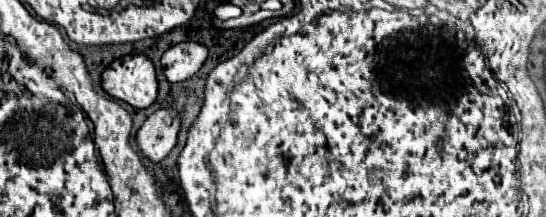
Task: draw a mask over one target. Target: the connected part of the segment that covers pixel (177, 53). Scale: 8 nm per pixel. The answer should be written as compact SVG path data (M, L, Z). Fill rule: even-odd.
M187 41L169 47L161 57L161 65L167 81L179 83L193 77L201 69L205 59L207 59L207 47L201 43Z

